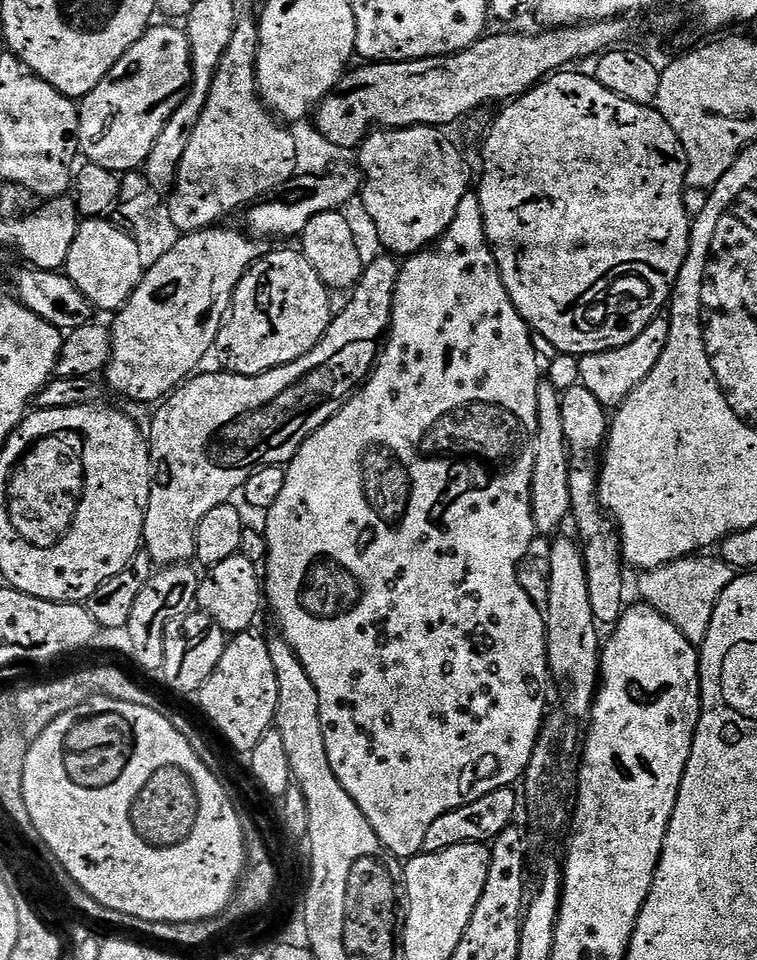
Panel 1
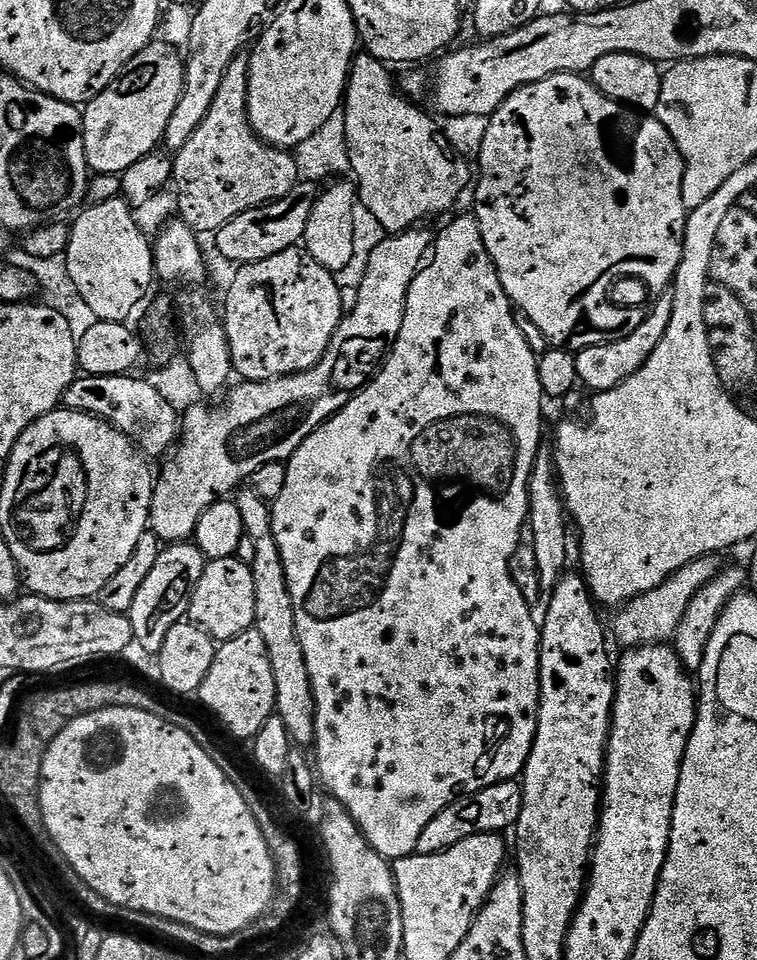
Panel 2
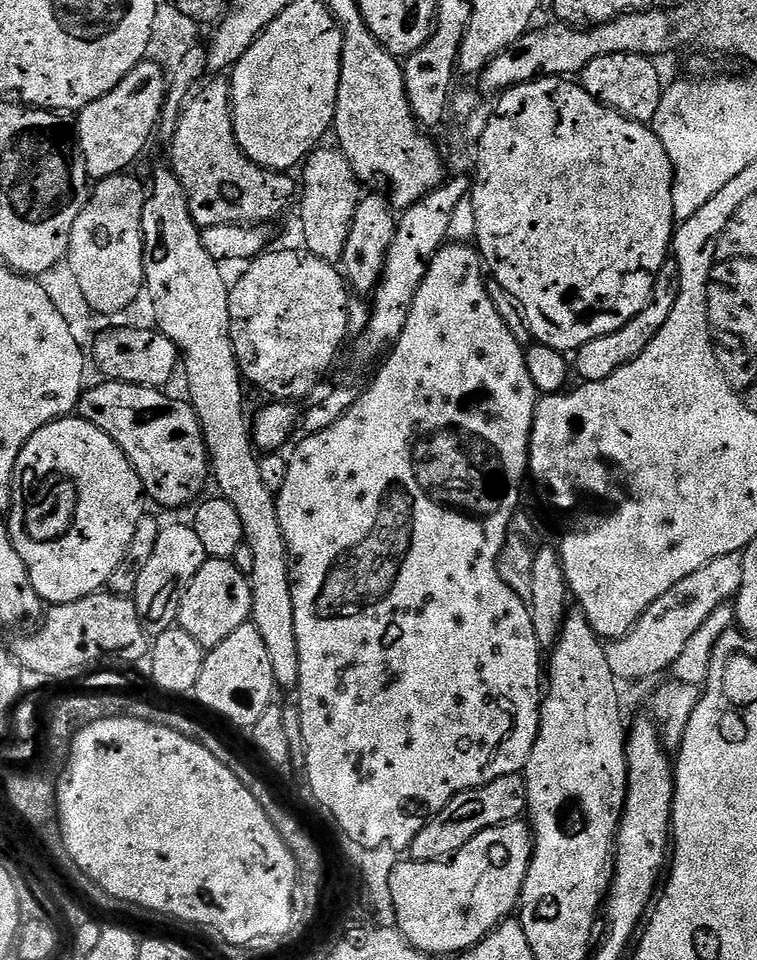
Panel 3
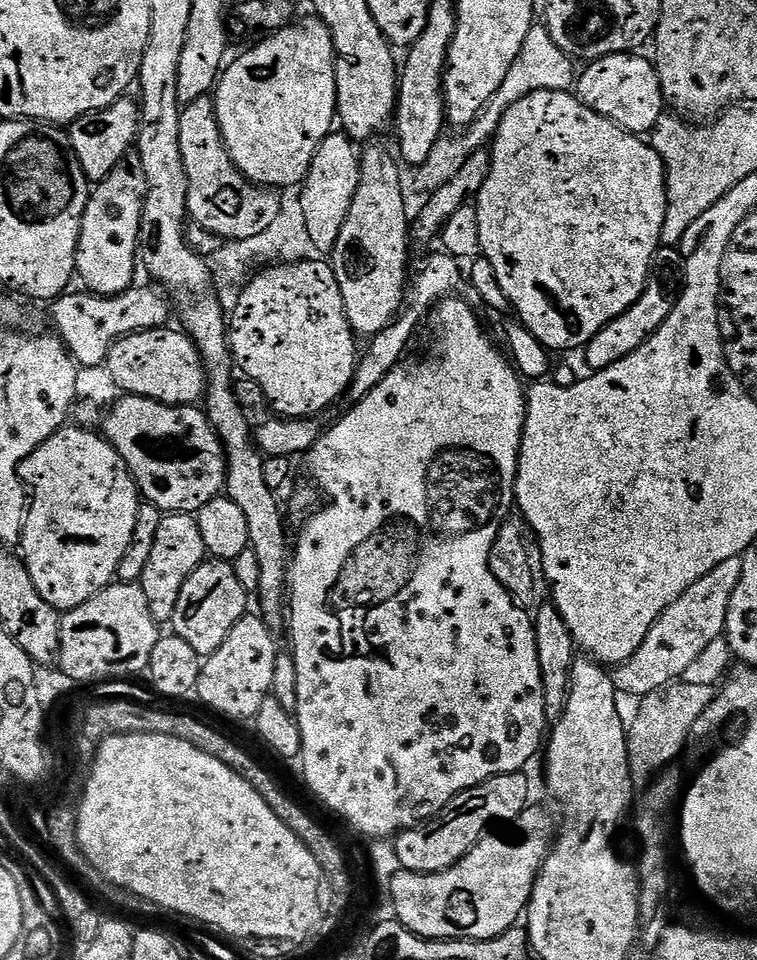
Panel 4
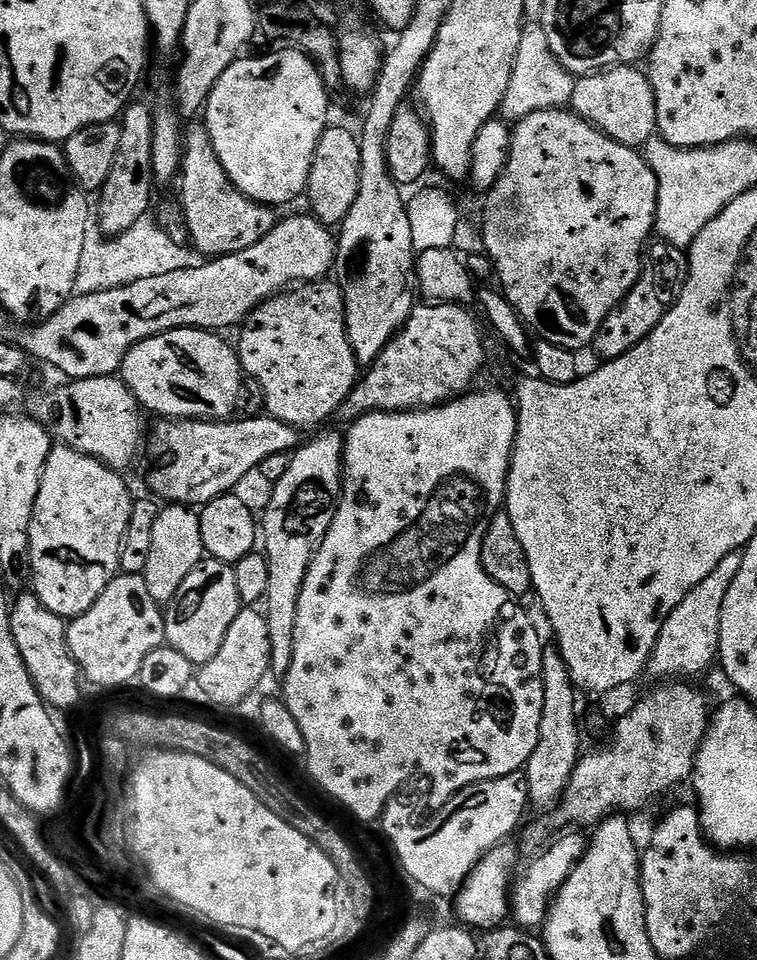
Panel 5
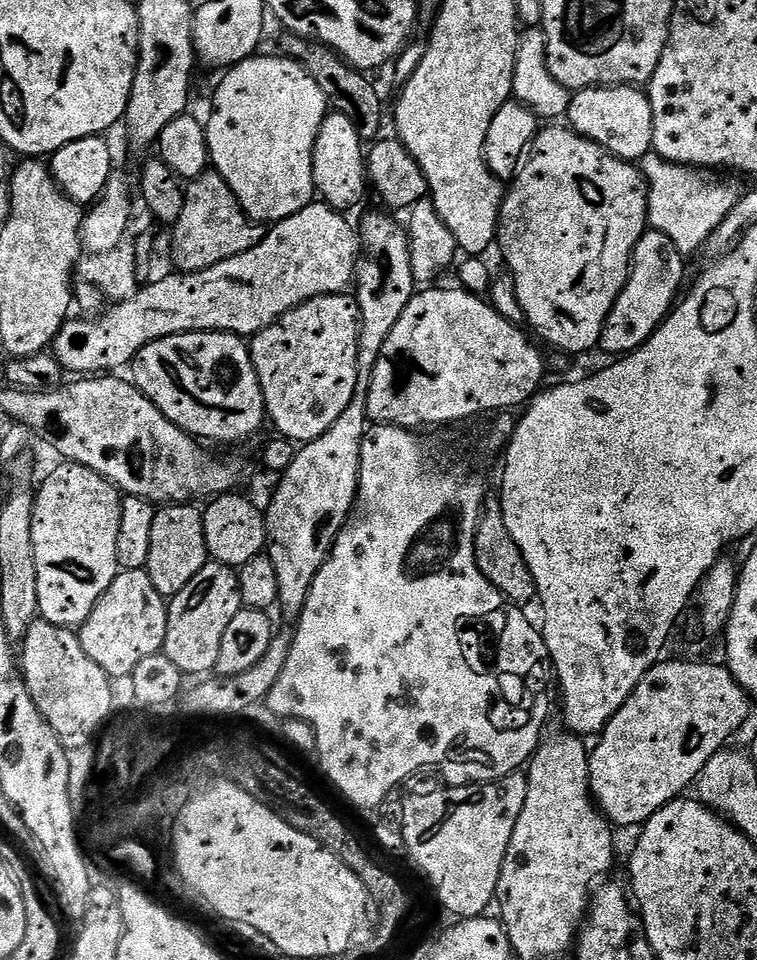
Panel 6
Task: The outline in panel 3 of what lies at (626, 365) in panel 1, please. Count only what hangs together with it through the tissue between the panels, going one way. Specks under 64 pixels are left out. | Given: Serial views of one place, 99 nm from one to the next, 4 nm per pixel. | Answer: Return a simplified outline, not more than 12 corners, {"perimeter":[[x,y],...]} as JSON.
{"perimeter":[[680,264],[658,270],[652,300],[622,330],[574,353],[584,382],[634,362],[666,326],[679,297]]}

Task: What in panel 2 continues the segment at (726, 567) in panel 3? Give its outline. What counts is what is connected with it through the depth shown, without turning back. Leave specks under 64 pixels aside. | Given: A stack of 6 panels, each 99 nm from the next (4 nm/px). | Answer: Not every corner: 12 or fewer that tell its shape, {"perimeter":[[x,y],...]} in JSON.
{"perimeter":[[704,555],[623,605],[623,649],[671,641],[694,596],[722,573]]}

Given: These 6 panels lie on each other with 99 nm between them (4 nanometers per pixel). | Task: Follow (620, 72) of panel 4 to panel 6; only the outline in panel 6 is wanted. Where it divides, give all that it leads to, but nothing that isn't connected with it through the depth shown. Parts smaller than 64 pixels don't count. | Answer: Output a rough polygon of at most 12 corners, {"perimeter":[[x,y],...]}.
{"perimeter":[[643,87],[579,89],[572,131],[619,160],[653,151]]}

